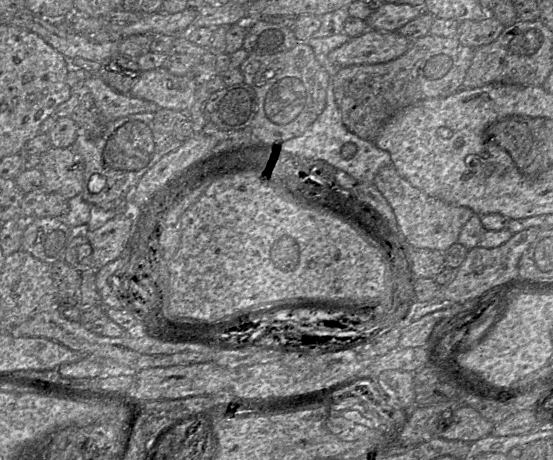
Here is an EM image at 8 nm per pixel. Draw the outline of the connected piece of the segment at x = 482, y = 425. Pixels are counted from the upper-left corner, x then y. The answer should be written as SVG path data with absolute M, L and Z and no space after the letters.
M462 404L440 437L449 440L474 442L492 433L496 424L485 419L473 407Z

